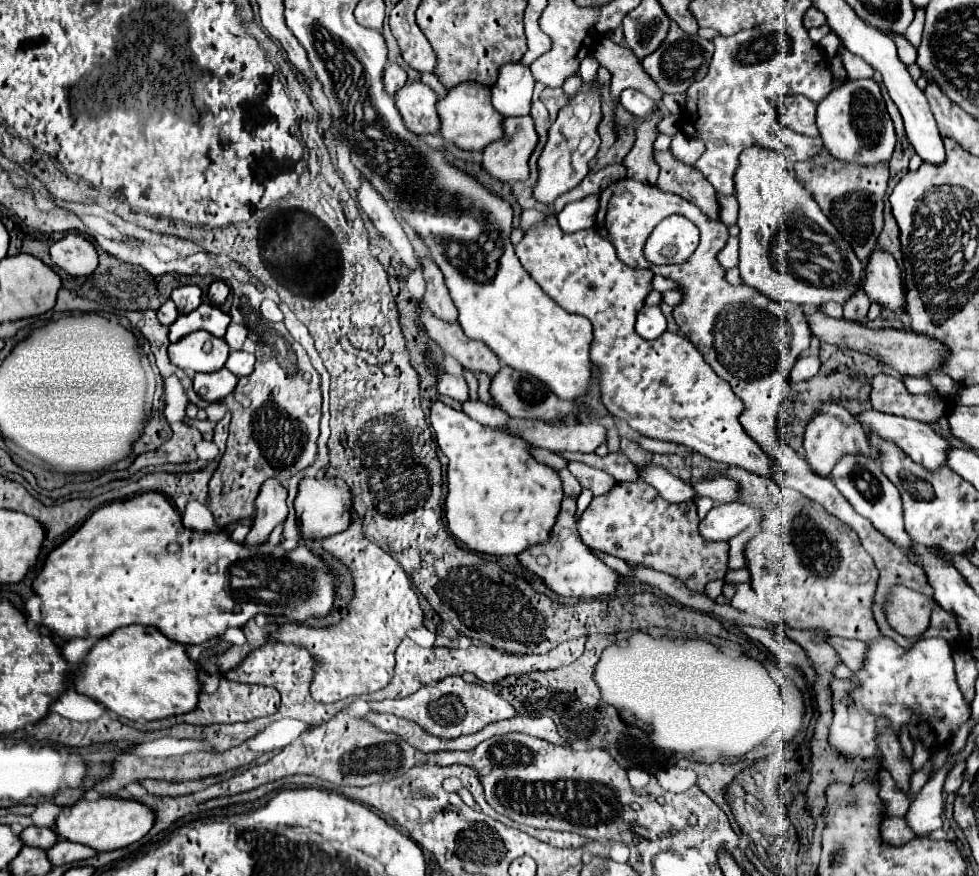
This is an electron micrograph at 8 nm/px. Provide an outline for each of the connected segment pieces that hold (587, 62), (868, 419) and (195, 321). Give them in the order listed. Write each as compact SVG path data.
M585 57L581 61L581 67L579 67L583 83L591 83L595 79L595 75L597 75L597 69L599 69L599 61L595 57Z
M865 409L859 415L855 415L855 419L861 425L867 425L867 431L895 443L897 447L901 447L915 463L921 463L927 469L937 469L941 465L945 465L945 449L949 449L947 441L943 437L939 437L927 423L915 421L915 419L907 419L907 417L897 417L897 415L889 415L883 411L875 411L875 409Z
M203 303L193 313L177 317L177 321L169 327L169 339L171 339L171 343L175 343L181 337L185 337L193 331L199 331L199 329L209 331L215 337L223 337L229 321L231 321L229 315L223 313L217 305Z

